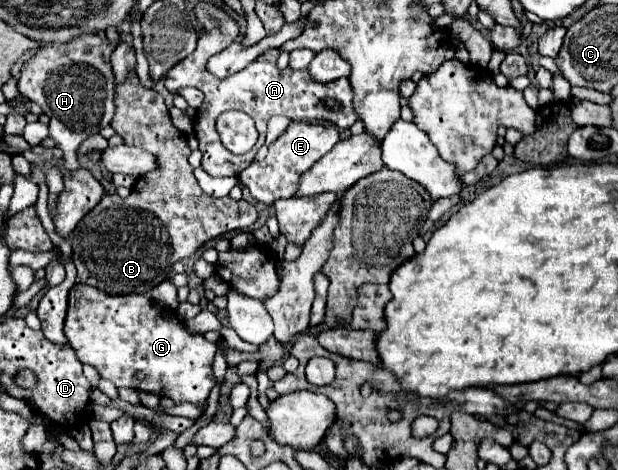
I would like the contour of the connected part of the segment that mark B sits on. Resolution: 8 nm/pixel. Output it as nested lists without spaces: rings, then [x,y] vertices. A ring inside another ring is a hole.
[[[131,74],[125,84],[115,88],[115,116],[111,126],[125,144],[155,154],[159,166],[141,176],[133,186],[135,192],[127,198],[105,194],[77,224],[73,230],[77,282],[87,282],[109,294],[147,294],[169,276],[169,268],[177,260],[195,254],[201,244],[233,230],[245,230],[257,222],[259,212],[247,200],[201,194],[193,168],[187,162],[191,148],[185,134],[173,126],[163,96],[153,88],[145,88],[137,74]]]

